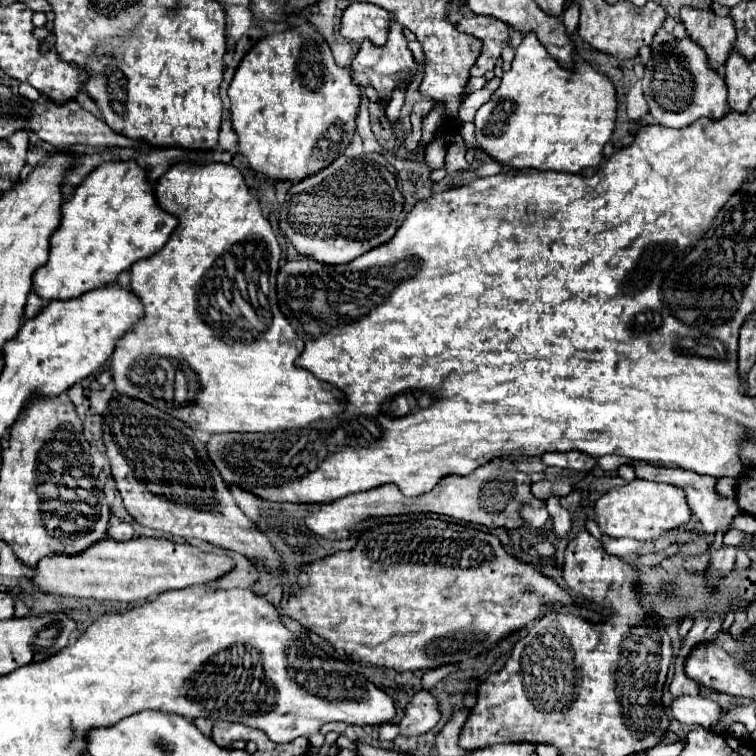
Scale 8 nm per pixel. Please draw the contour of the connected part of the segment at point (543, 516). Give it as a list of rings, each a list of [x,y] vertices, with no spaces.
[[[523,506],[521,508],[521,516],[525,518],[525,522],[529,524],[529,526],[533,526],[533,528],[543,528],[545,526],[545,522],[547,522],[547,518],[549,518],[549,514],[547,514],[547,508],[531,508],[531,506]]]

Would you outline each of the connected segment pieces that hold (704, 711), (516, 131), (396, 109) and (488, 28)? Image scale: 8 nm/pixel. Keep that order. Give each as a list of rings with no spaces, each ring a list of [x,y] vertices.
[[[681,696],[675,698],[671,706],[673,718],[687,726],[703,726],[707,730],[715,730],[721,718],[721,706],[703,696]]]
[[[527,34],[521,46],[515,50],[511,70],[503,74],[501,86],[495,96],[483,104],[475,114],[475,140],[477,148],[483,150],[495,162],[511,170],[557,170],[581,174],[587,168],[597,168],[603,158],[603,146],[609,142],[615,128],[615,88],[607,76],[595,72],[585,60],[577,60],[575,72],[567,76],[547,50],[539,44],[535,34]]]
[[[397,90],[397,92],[395,92],[395,96],[393,96],[391,106],[387,106],[387,118],[393,122],[393,126],[395,126],[395,122],[397,122],[397,120],[399,120],[399,116],[401,116],[403,102],[405,102],[405,92],[403,92],[403,90]]]
[[[473,16],[473,18],[461,18],[457,24],[459,32],[471,34],[483,42],[483,52],[471,70],[471,76],[483,76],[485,72],[495,68],[495,60],[501,56],[503,44],[509,38],[507,24],[489,18],[489,16]]]

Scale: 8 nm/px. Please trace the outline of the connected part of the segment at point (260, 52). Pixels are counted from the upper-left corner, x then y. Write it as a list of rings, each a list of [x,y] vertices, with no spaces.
[[[311,24],[291,28],[259,40],[241,60],[229,86],[231,120],[239,138],[239,152],[247,158],[253,172],[269,180],[301,182],[315,172],[327,168],[351,144],[355,134],[355,118],[359,110],[359,86],[353,84],[349,70],[339,68],[331,48]]]

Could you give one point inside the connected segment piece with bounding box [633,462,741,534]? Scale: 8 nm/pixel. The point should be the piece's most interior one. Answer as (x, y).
(713, 512)

